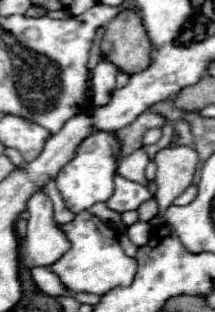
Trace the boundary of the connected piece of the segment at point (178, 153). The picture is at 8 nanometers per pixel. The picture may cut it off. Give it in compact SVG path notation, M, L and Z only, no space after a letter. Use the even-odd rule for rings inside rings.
M168 146L156 152L154 156L156 164L156 202L160 216L156 216L150 224L162 224L164 222L164 212L166 208L178 198L194 180L196 164L198 164L198 154L194 154L194 148L190 146Z

